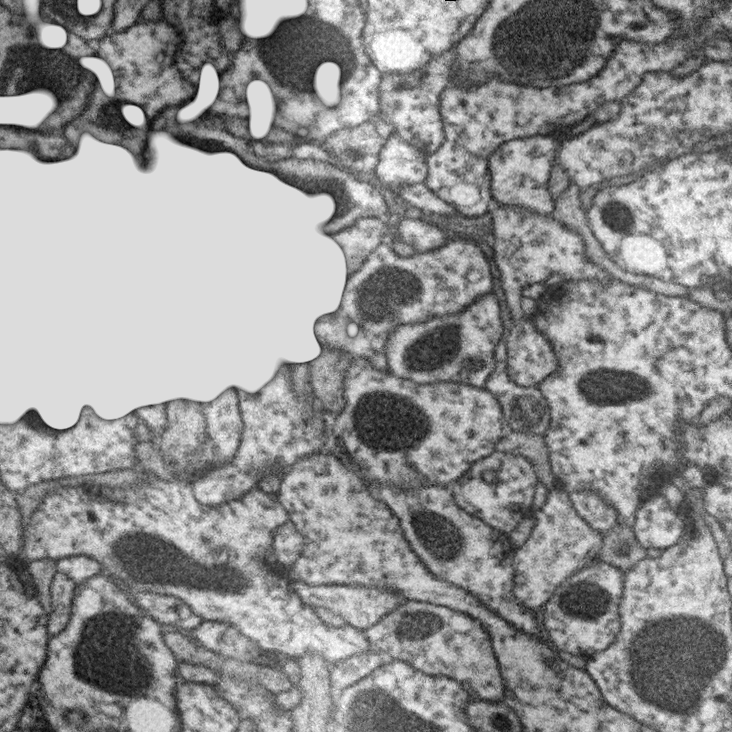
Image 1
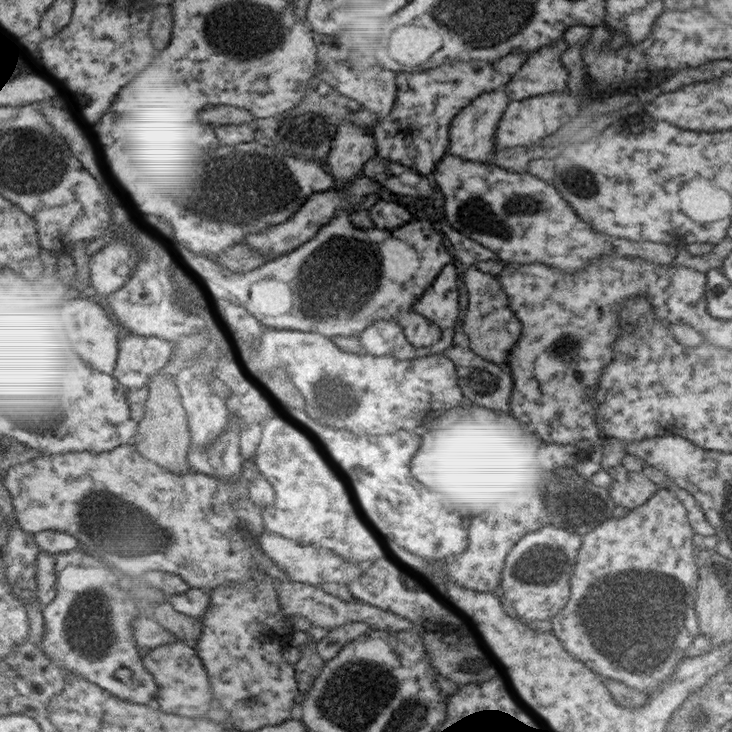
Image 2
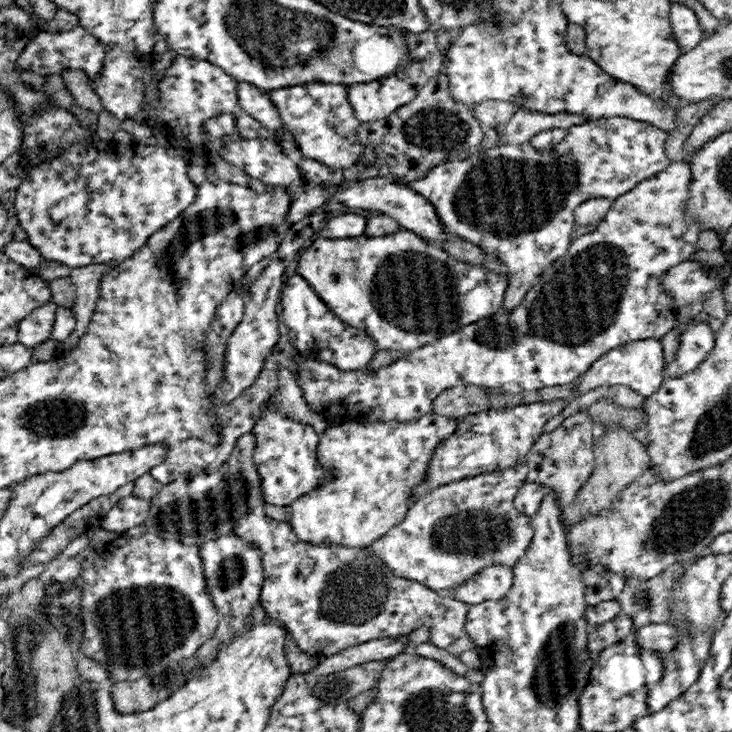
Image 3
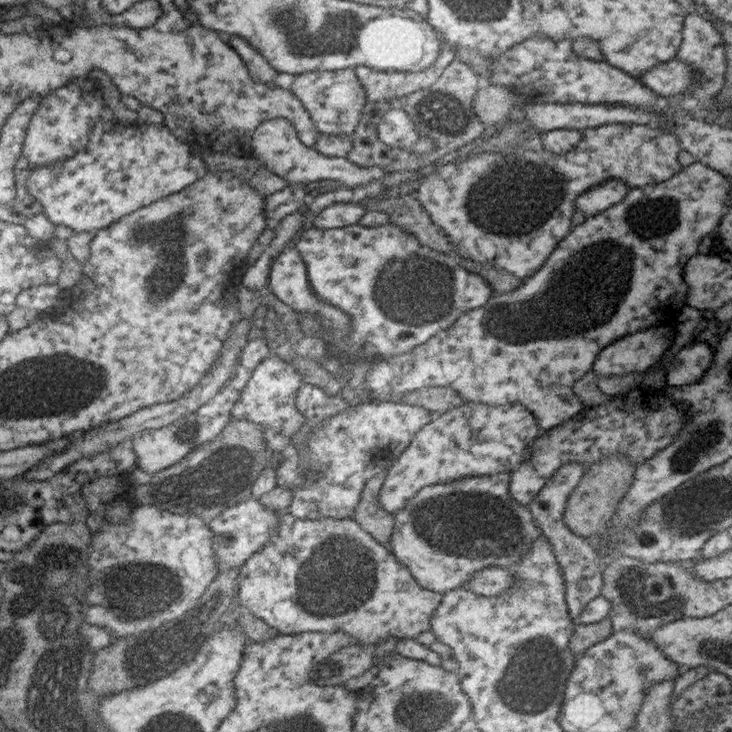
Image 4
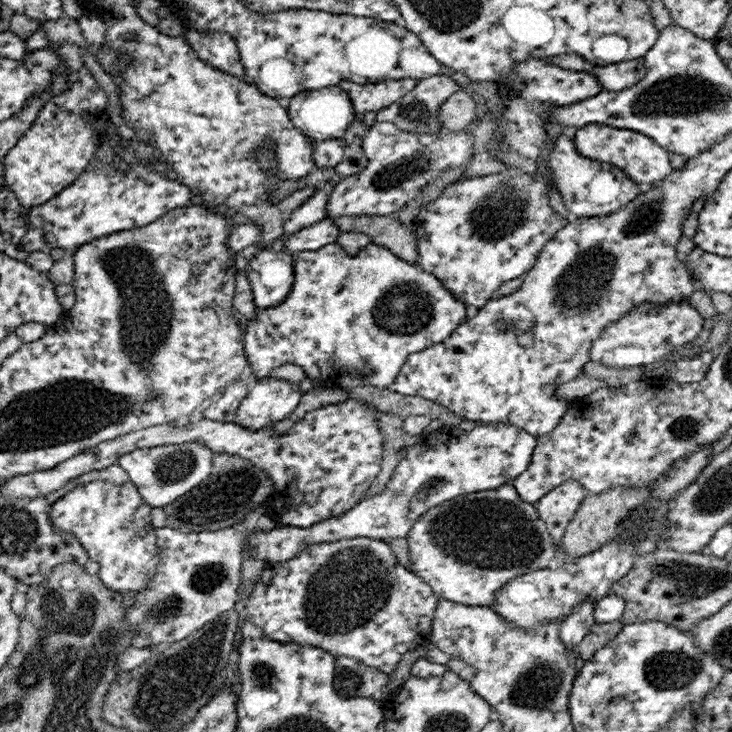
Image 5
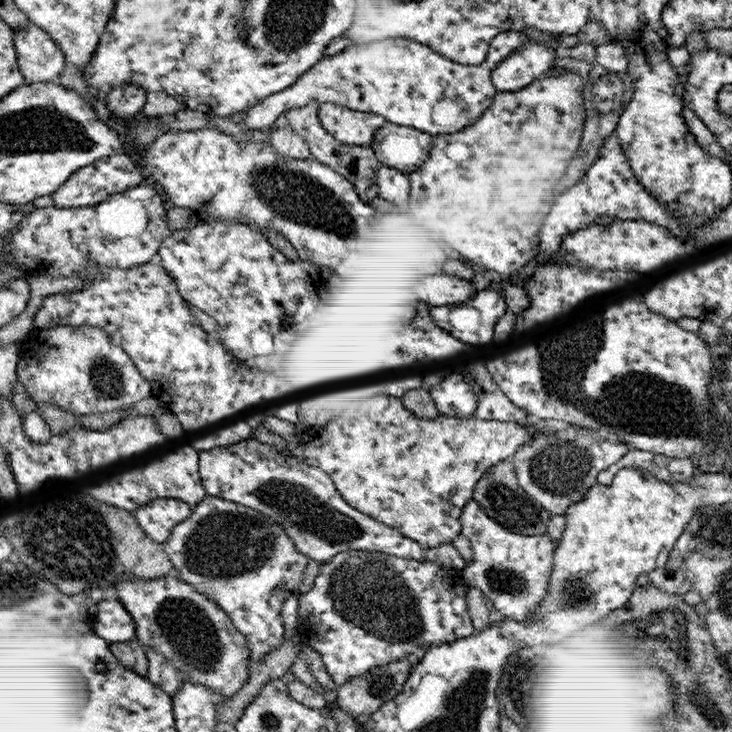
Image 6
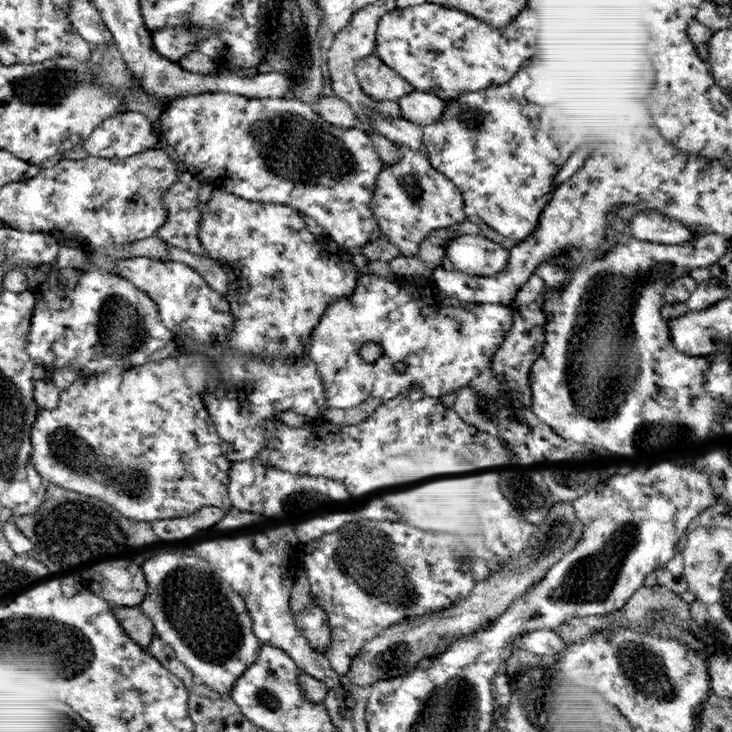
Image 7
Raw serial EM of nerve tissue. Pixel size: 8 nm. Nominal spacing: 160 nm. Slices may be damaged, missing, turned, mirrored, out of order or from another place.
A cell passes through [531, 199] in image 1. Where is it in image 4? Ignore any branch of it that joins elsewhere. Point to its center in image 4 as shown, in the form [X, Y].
[256, 66]

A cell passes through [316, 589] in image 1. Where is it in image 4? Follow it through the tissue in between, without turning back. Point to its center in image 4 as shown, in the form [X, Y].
[491, 582]

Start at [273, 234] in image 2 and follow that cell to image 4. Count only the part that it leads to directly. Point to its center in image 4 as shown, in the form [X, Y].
[274, 144]

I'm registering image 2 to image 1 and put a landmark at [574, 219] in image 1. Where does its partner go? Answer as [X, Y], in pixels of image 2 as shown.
[525, 181]

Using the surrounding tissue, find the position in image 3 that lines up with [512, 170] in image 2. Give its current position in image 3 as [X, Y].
[243, 185]

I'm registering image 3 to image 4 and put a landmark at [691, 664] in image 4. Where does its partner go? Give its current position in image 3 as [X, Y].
[707, 660]

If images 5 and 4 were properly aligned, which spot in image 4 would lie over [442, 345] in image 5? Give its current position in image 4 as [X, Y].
[443, 336]

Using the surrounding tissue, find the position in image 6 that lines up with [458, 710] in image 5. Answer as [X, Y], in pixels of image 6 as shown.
[268, 723]

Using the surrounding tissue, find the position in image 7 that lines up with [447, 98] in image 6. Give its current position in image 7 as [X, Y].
[475, 67]

